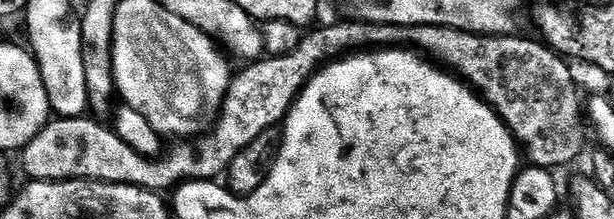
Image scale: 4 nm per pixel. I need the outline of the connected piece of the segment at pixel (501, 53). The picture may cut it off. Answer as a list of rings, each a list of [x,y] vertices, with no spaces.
[[[341,21],[342,23],[330,23],[327,27],[322,27],[319,31],[310,29],[303,34],[302,40],[299,42],[299,47],[295,49],[292,54],[288,56],[269,56],[263,57],[257,61],[251,62],[242,72],[235,74],[230,81],[230,88],[226,94],[226,100],[222,102],[222,111],[218,115],[218,122],[210,128],[204,135],[195,135],[193,139],[175,142],[174,148],[167,150],[165,153],[151,157],[148,155],[141,155],[136,153],[136,149],[132,149],[132,145],[125,143],[120,138],[118,132],[106,127],[105,122],[99,121],[94,117],[83,117],[81,119],[63,119],[61,117],[51,118],[49,123],[45,123],[40,129],[40,133],[36,133],[36,137],[32,137],[32,141],[26,147],[23,147],[20,152],[22,158],[22,167],[26,170],[26,179],[30,181],[37,181],[40,183],[63,183],[69,179],[95,179],[98,183],[119,183],[120,185],[132,185],[140,189],[148,189],[149,191],[157,191],[159,193],[169,192],[171,189],[177,188],[183,183],[208,183],[211,181],[218,181],[229,172],[232,161],[236,161],[236,156],[242,152],[243,149],[248,149],[248,145],[252,145],[252,141],[256,141],[256,137],[260,137],[260,133],[264,133],[268,129],[279,126],[285,120],[286,116],[290,114],[291,109],[294,107],[294,102],[298,100],[299,93],[304,90],[307,83],[309,83],[312,76],[318,74],[319,70],[326,66],[331,61],[337,61],[351,53],[361,52],[363,49],[417,49],[423,56],[429,57],[435,64],[441,65],[443,68],[449,69],[453,74],[457,75],[459,79],[465,81],[473,90],[481,95],[482,99],[487,103],[506,122],[506,128],[514,134],[514,139],[518,142],[519,148],[524,152],[531,164],[535,167],[544,167],[547,169],[559,169],[558,167],[566,167],[569,163],[574,163],[582,155],[582,150],[586,147],[586,131],[588,135],[588,123],[584,118],[584,99],[578,96],[578,83],[574,80],[574,75],[570,72],[571,64],[567,62],[563,56],[559,55],[557,51],[551,51],[545,43],[534,39],[522,39],[521,34],[517,35],[477,35],[476,33],[468,33],[460,29],[448,29],[447,27],[437,27],[436,25],[420,25],[419,27],[397,27],[396,25],[380,25],[379,23],[356,23],[353,21]]]

